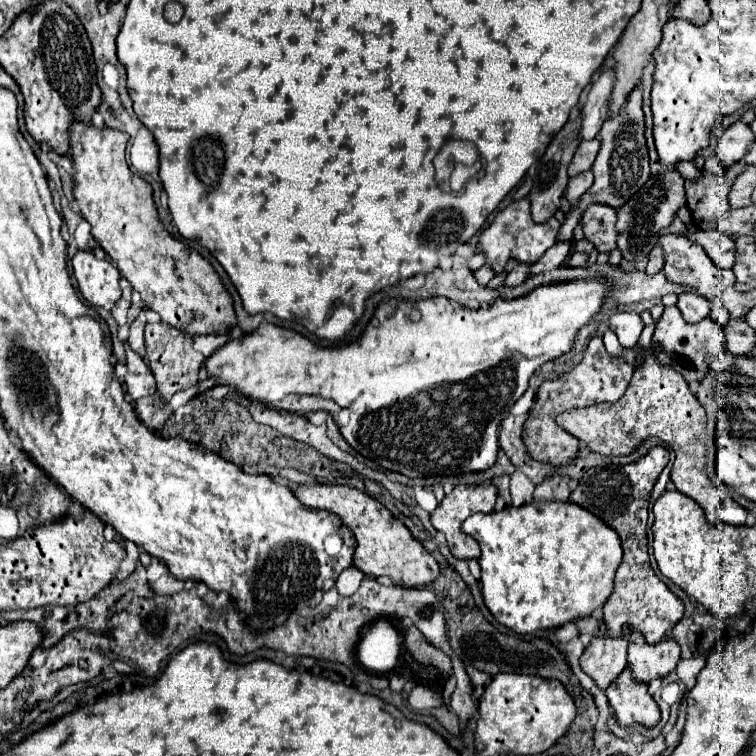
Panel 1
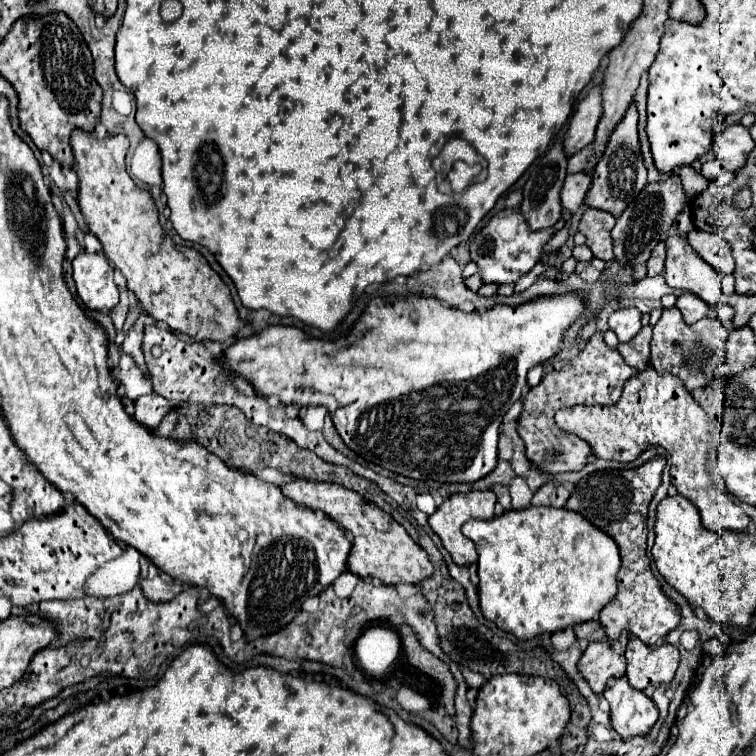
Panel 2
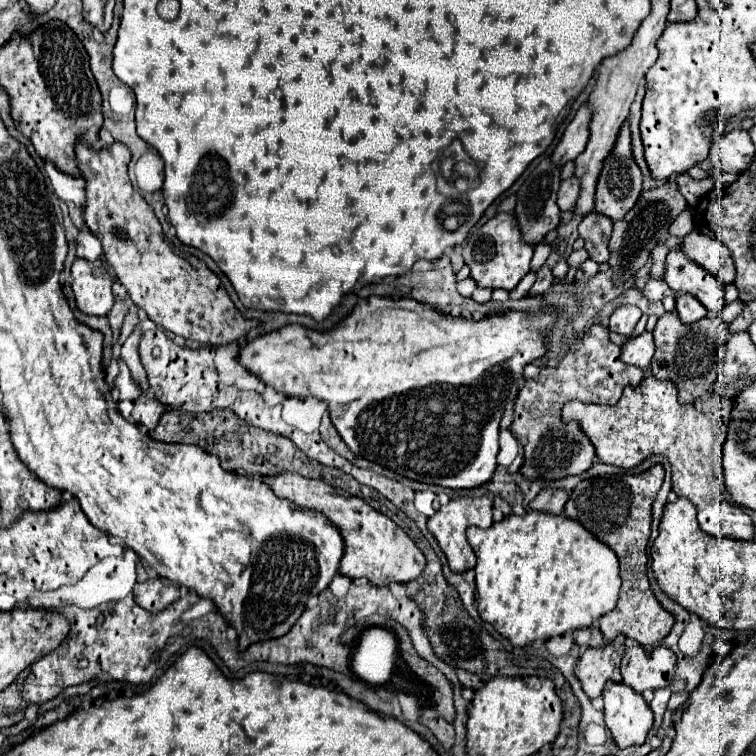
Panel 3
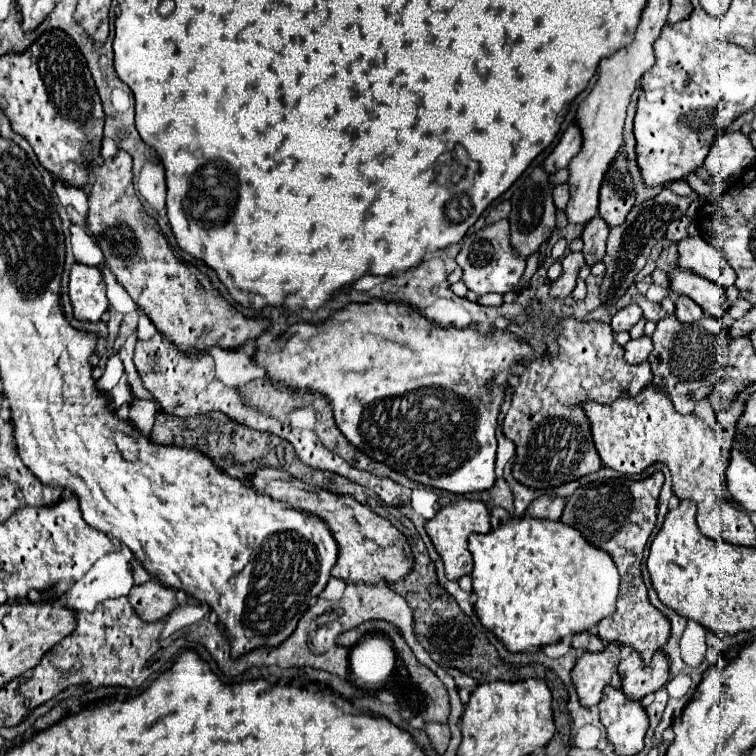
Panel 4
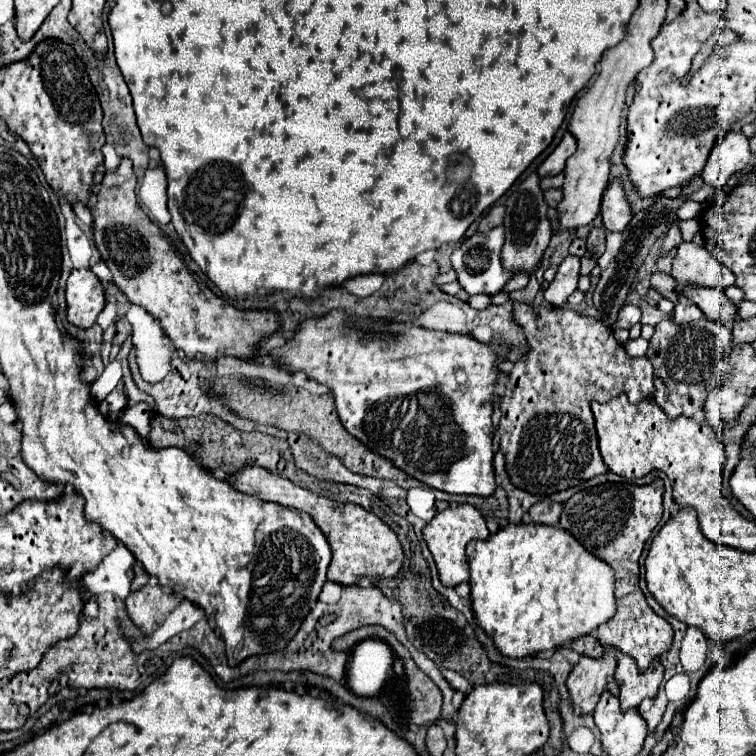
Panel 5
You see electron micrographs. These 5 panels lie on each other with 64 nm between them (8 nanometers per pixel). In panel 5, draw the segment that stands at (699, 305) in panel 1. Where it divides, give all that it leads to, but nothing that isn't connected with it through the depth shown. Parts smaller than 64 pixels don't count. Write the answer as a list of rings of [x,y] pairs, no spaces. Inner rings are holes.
[[[678,296],[678,302],[676,302],[674,314],[672,314],[672,318],[674,318],[676,324],[688,324],[688,322],[698,320],[702,316],[704,316],[702,310],[694,302],[690,302],[686,296]]]

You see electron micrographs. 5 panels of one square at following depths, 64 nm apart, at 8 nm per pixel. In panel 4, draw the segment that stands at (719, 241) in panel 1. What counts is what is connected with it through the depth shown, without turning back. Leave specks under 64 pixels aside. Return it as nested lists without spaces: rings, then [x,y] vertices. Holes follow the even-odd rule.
[[[688,236],[678,242],[678,264],[682,268],[694,270],[704,278],[714,280],[724,290],[730,288],[736,280],[736,272],[734,268],[728,268],[724,254],[702,236]]]

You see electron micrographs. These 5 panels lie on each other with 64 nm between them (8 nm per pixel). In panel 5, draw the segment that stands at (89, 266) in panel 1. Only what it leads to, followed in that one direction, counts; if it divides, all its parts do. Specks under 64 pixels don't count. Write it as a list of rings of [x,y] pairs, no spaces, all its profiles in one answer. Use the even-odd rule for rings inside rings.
[[[90,268],[72,270],[66,284],[66,302],[68,302],[68,320],[74,326],[90,328],[96,324],[98,314],[106,306],[104,286],[100,278]]]

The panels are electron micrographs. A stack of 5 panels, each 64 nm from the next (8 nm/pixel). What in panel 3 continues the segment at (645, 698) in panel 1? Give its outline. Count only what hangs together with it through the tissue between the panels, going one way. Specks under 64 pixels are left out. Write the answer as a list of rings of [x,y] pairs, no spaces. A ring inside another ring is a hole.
[[[608,682],[604,686],[604,716],[614,742],[620,748],[642,744],[654,722],[654,712],[642,694],[634,692],[622,682]]]

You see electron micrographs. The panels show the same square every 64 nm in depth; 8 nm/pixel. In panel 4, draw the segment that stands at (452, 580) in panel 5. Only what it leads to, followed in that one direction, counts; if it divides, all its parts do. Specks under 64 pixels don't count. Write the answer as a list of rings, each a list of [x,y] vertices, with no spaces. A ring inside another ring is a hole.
[[[458,500],[450,506],[444,506],[432,520],[426,522],[426,532],[432,538],[436,550],[440,552],[446,576],[450,580],[458,580],[472,572],[472,554],[468,552],[468,534],[470,532],[488,532],[490,530],[490,510],[482,500]]]

